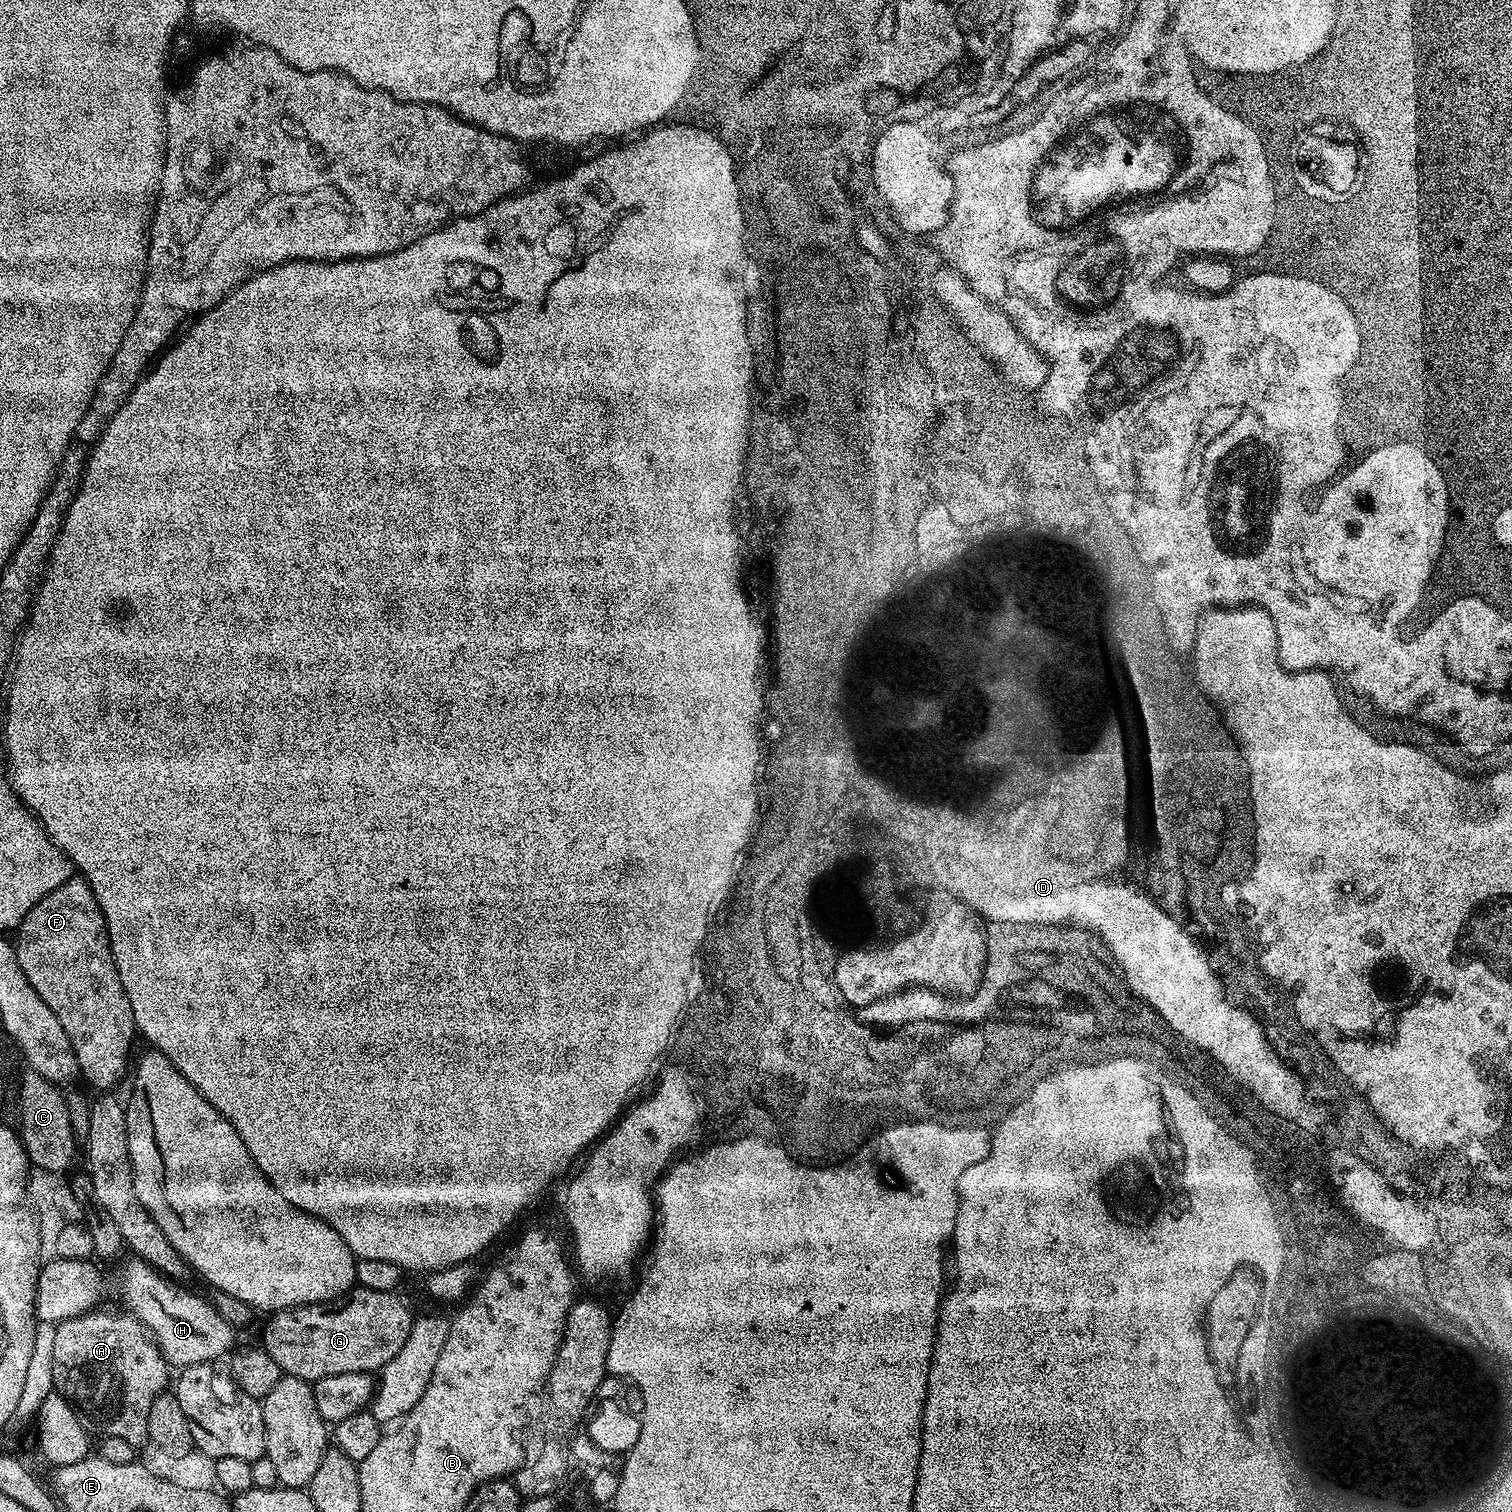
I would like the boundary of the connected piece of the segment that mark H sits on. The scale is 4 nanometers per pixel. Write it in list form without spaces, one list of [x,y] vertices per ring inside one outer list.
[[[129,1259],[120,1272],[120,1296],[124,1299],[125,1306],[128,1307],[125,1309],[144,1325],[169,1365],[207,1364],[219,1361],[219,1356],[226,1355],[225,1357],[227,1357],[233,1351],[232,1335],[234,1335],[234,1329],[225,1318],[222,1318],[222,1314],[218,1312],[211,1299],[203,1300],[198,1293],[191,1292],[190,1289],[183,1288],[180,1284],[175,1284],[175,1279],[164,1275],[144,1259]]]

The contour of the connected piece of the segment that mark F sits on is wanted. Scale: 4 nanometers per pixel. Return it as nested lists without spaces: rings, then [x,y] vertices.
[[[77,874],[66,878],[66,882],[60,882],[54,890],[42,894],[42,898],[27,911],[25,922],[18,927],[14,937],[20,941],[15,949],[18,962],[22,962],[22,970],[26,970],[26,978],[30,978],[30,986],[38,990],[38,998],[42,998],[42,1002],[54,1010],[66,1034],[70,1034],[70,1042],[74,1042],[74,1050],[78,1058],[82,1058],[86,1074],[90,1074],[90,1082],[97,1086],[127,1085],[134,1064],[132,1007],[126,994],[122,970],[110,947],[108,927],[102,918],[91,878]]]

